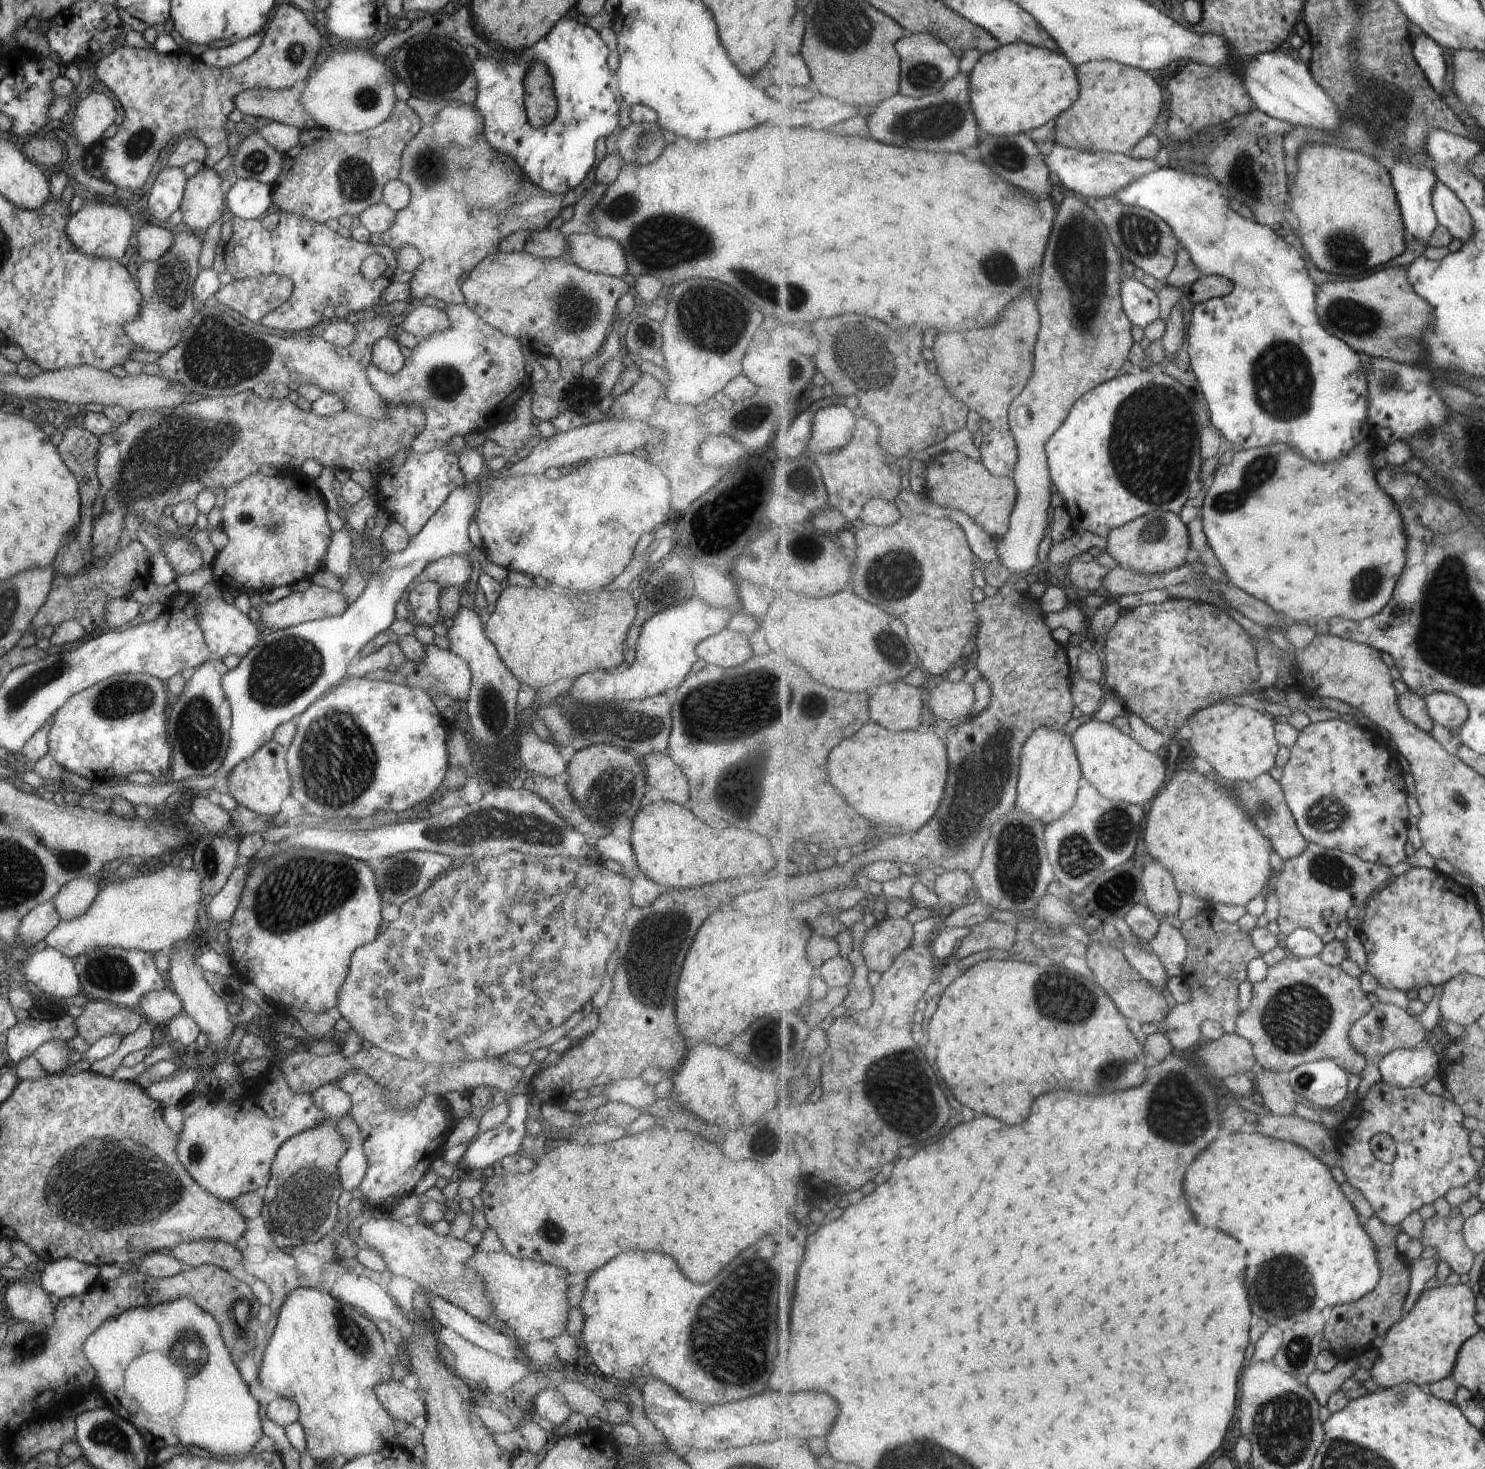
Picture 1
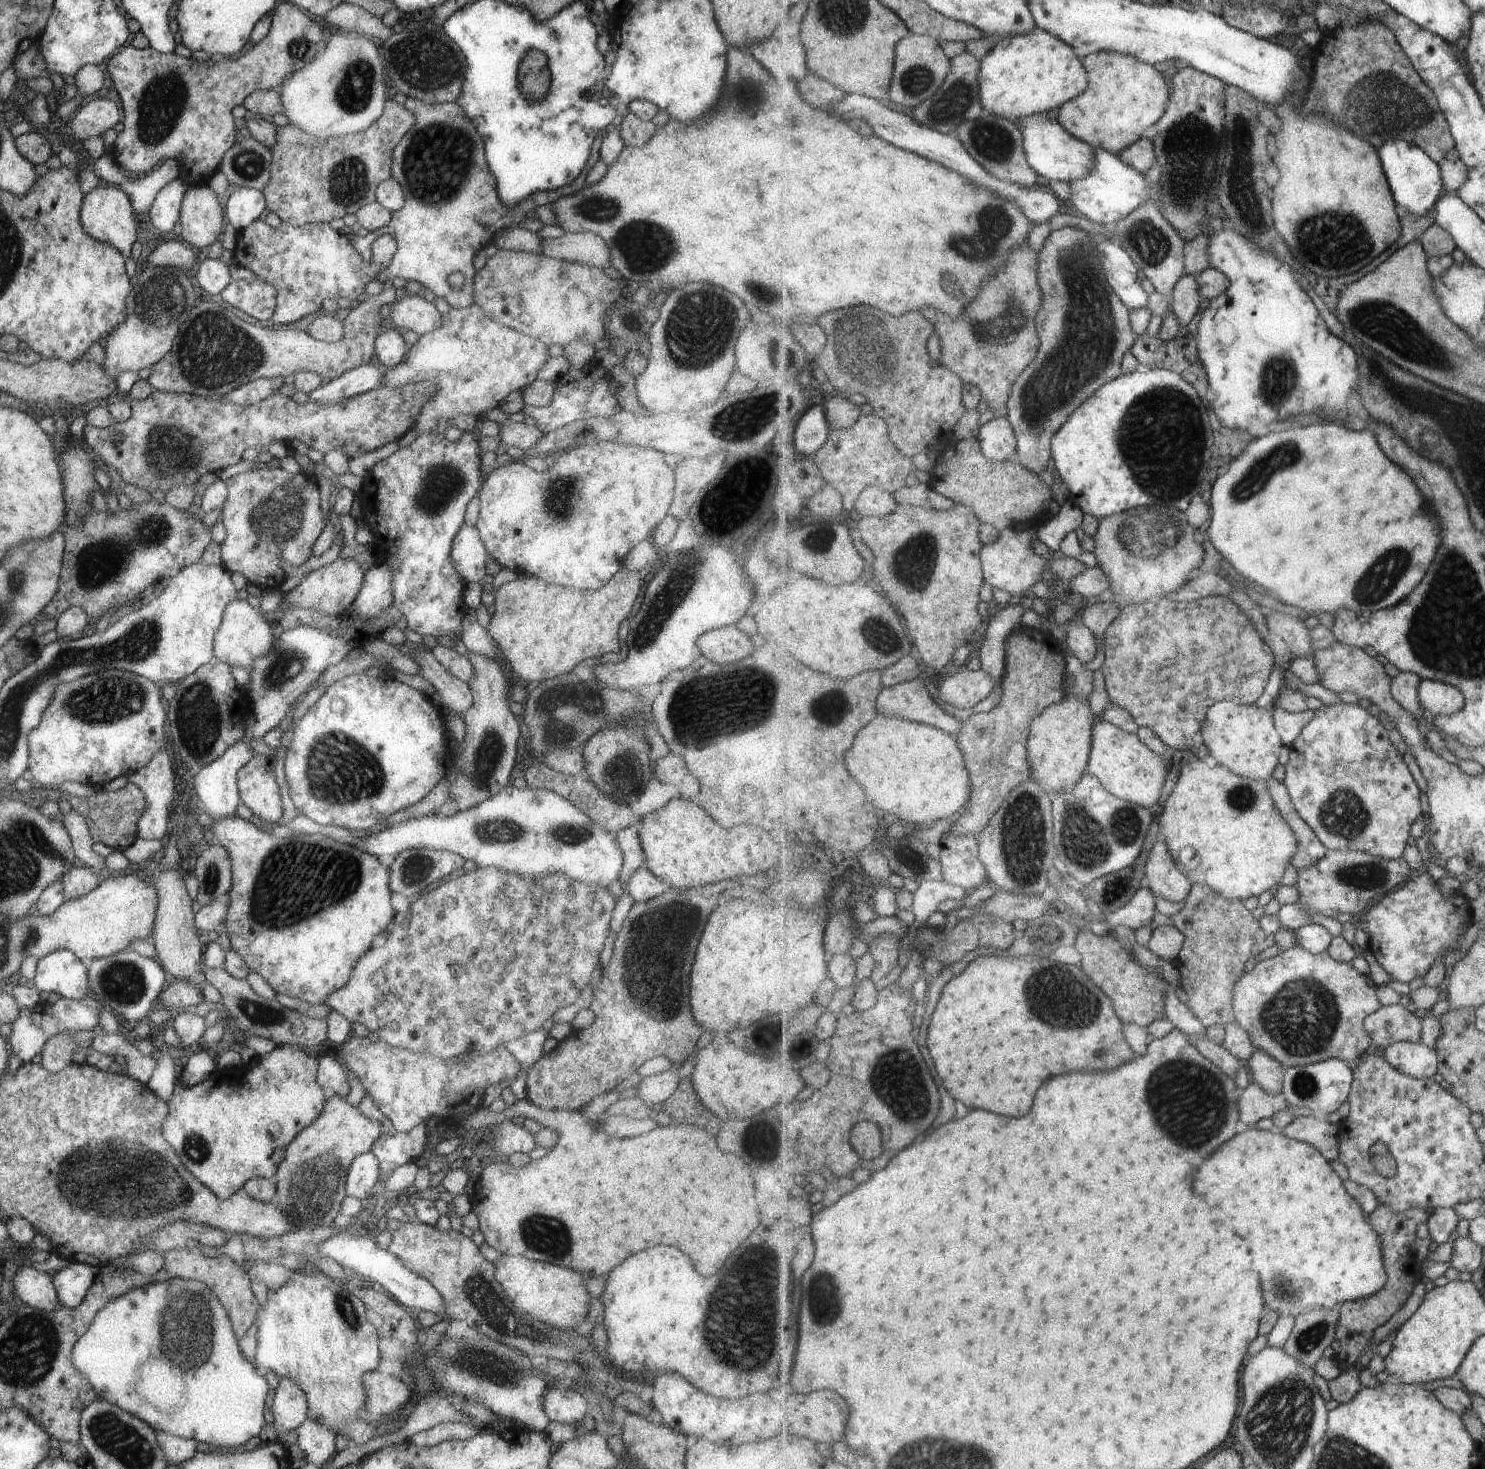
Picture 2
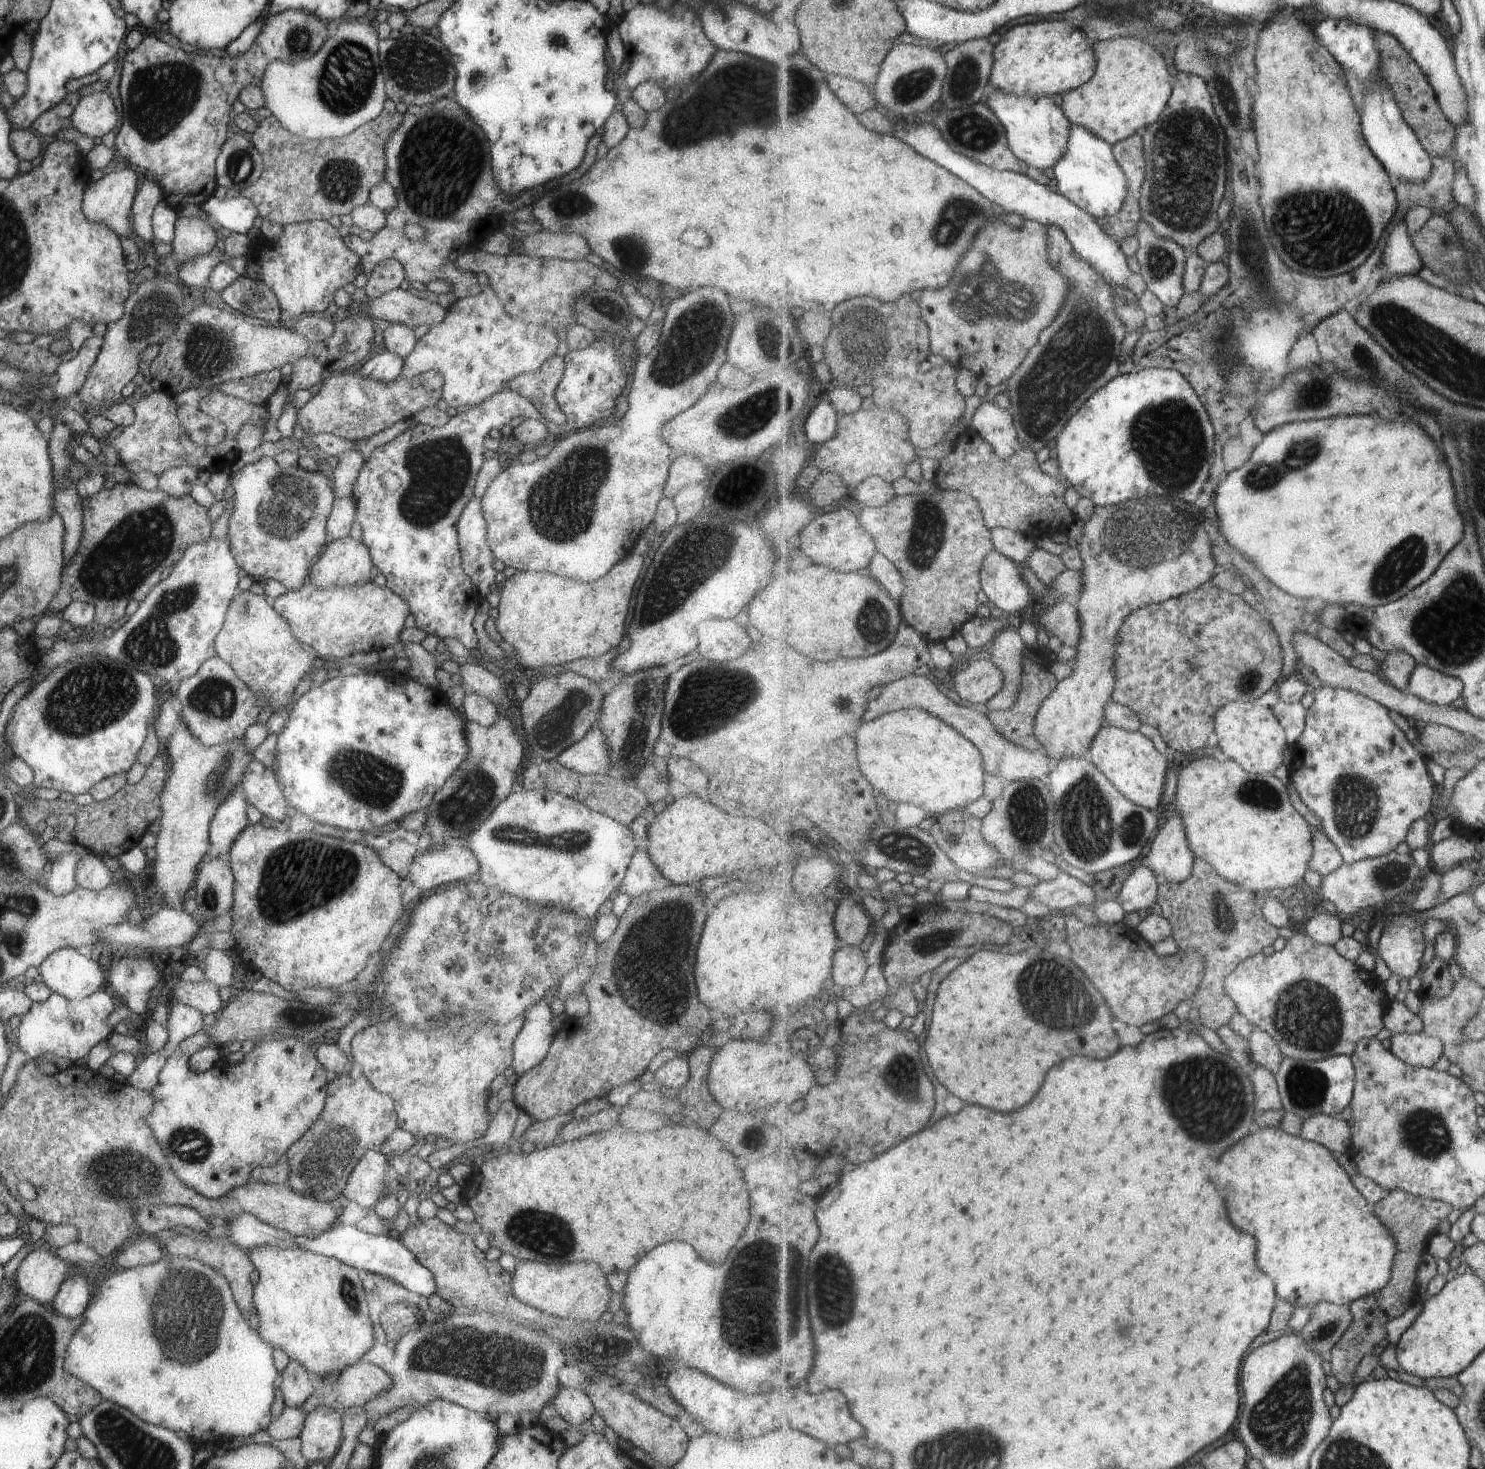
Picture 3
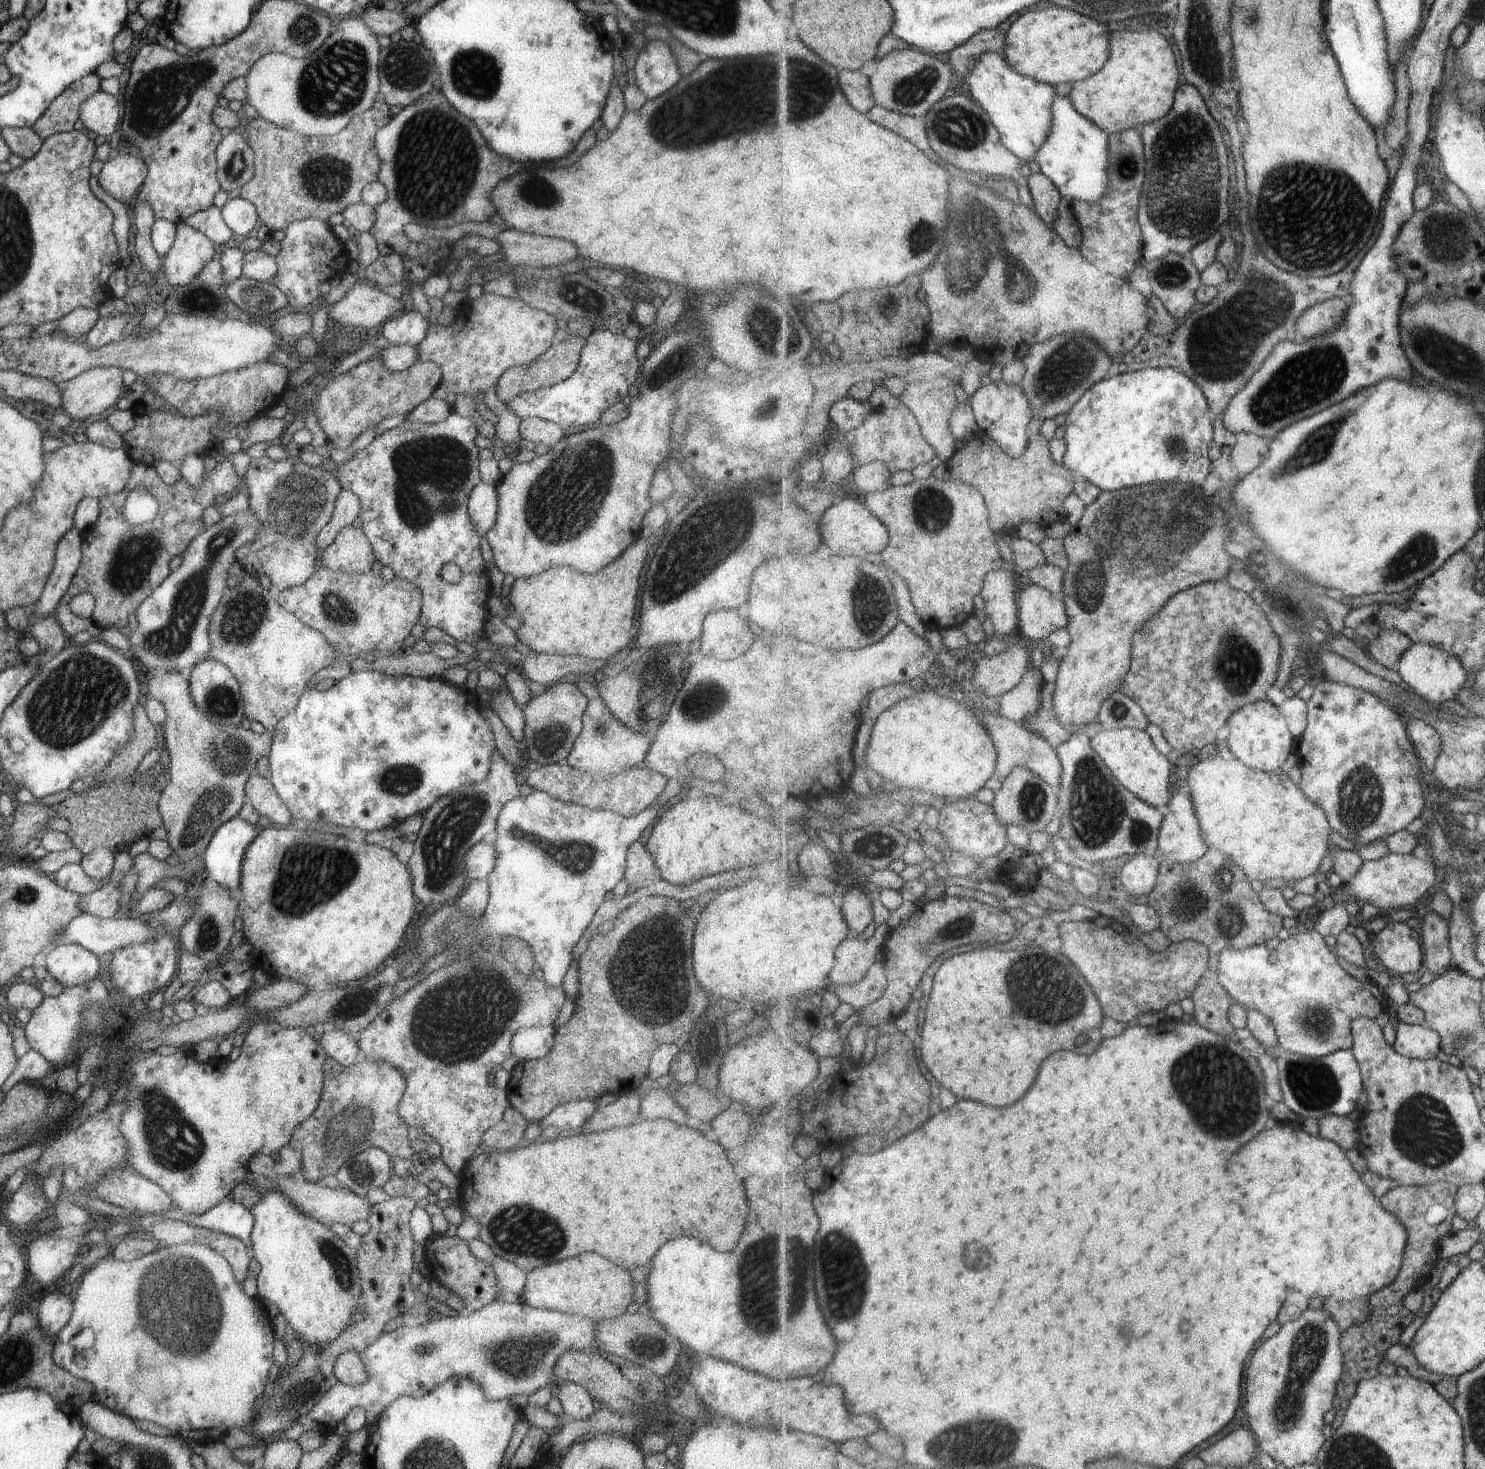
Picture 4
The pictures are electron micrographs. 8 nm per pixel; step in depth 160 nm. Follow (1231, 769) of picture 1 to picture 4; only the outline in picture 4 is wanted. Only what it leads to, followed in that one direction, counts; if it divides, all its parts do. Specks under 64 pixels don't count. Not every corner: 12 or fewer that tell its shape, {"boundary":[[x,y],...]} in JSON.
{"boundary":[[1269,699],[1229,720],[1231,752],[1249,768],[1281,769],[1297,744]]}

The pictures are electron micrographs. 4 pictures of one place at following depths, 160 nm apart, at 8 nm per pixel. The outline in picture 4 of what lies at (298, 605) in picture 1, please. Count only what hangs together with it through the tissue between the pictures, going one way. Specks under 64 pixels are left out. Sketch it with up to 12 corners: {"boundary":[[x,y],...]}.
{"boundary":[[344,526],[321,552],[329,570],[361,574],[376,560],[360,528]]}

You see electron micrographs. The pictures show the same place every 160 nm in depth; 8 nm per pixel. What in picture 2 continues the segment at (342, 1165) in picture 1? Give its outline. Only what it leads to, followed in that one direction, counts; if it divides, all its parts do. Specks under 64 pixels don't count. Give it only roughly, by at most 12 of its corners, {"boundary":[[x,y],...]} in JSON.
{"boundary":[[371,1151],[356,1154],[346,1174],[346,1196],[367,1199],[378,1175]]}

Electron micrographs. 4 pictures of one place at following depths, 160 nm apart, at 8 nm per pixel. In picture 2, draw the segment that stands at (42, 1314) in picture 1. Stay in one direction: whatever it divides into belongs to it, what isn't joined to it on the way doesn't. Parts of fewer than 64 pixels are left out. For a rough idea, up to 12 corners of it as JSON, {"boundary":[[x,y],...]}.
{"boundary":[[23,1263],[11,1287],[21,1302],[43,1311],[57,1304],[50,1273]]}

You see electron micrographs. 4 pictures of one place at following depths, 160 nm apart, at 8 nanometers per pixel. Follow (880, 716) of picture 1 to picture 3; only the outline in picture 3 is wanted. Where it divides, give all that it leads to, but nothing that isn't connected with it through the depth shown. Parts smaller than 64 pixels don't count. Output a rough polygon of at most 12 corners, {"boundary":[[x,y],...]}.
{"boundary":[[927,674],[885,684],[863,721],[901,709],[939,717],[973,741],[1001,784],[1040,779],[1053,762],[1013,744]]}

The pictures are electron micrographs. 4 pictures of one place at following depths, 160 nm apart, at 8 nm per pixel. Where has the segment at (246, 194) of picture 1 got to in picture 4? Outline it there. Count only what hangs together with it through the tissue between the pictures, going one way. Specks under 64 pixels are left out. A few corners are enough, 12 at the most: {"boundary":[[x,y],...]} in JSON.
{"boundary":[[241,197],[219,210],[223,222],[242,238],[252,233],[258,216]]}

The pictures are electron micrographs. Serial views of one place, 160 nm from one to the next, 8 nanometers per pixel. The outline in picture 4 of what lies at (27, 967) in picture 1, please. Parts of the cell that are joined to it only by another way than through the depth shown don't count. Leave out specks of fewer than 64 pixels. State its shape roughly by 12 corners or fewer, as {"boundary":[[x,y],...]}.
{"boundary":[[81,945],[46,954],[48,977],[64,987],[98,978],[99,960]]}

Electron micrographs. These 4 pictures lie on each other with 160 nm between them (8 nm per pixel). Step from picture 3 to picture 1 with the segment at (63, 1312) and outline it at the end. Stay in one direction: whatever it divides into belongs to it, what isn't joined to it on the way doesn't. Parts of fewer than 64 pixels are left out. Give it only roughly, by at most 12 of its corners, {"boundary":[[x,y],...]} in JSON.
{"boundary":[[66,1256],[34,1279],[64,1299],[87,1292],[98,1267]]}

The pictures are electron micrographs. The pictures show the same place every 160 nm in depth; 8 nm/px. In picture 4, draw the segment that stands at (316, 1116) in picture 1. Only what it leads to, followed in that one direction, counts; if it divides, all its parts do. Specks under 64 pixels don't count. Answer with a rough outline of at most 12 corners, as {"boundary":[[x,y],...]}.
{"boundary":[[259,1020],[233,1061],[124,1075],[127,1166],[189,1215],[313,1112],[327,1056]]}

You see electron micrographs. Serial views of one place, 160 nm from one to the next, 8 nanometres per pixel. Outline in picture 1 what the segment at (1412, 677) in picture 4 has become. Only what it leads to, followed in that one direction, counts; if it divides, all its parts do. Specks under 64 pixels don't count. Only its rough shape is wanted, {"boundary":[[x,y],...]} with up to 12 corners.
{"boundary":[[1461,697],[1426,698],[1434,722],[1458,735],[1469,718]]}

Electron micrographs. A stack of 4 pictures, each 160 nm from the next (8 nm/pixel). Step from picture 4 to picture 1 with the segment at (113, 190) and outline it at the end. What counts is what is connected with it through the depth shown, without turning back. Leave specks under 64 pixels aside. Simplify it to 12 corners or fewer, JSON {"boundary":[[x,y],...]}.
{"boundary":[[85,202],[64,231],[84,255],[118,259],[133,234],[124,206]]}

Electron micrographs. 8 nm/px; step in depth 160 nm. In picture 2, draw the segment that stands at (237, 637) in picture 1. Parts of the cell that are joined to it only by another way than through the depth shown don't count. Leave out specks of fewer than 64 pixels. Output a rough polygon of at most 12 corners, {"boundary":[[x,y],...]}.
{"boundary":[[224,606],[212,656],[248,670],[272,649],[270,617]]}

